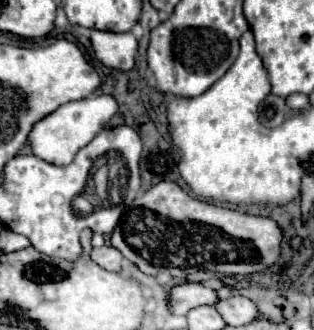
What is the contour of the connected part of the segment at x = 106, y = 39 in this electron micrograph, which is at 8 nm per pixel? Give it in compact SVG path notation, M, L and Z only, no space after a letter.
M92 30L92 46L96 52L96 58L116 70L132 70L134 58L138 52L138 40L132 32L104 32L104 30Z

